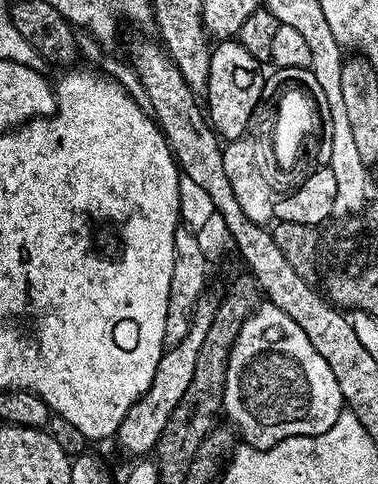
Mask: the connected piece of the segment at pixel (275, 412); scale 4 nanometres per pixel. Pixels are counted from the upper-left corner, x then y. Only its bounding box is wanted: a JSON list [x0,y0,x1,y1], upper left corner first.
[223,302,344,449]

